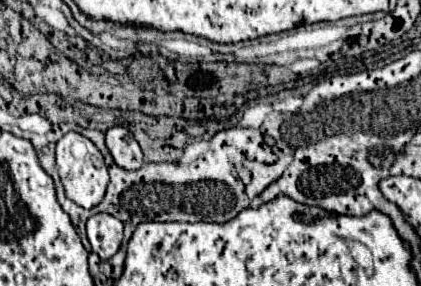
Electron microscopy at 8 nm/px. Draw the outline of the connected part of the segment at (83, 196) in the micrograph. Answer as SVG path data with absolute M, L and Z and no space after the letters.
M78 132L64 134L56 144L56 164L58 164L58 174L62 178L66 196L74 200L78 206L92 208L104 198L108 186L108 168L104 164L100 150L94 146L92 140L88 140Z

